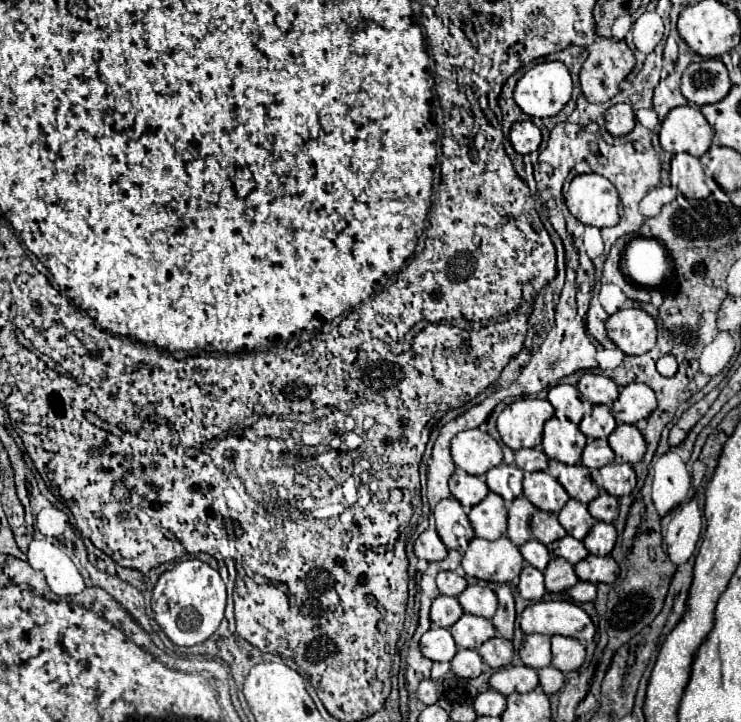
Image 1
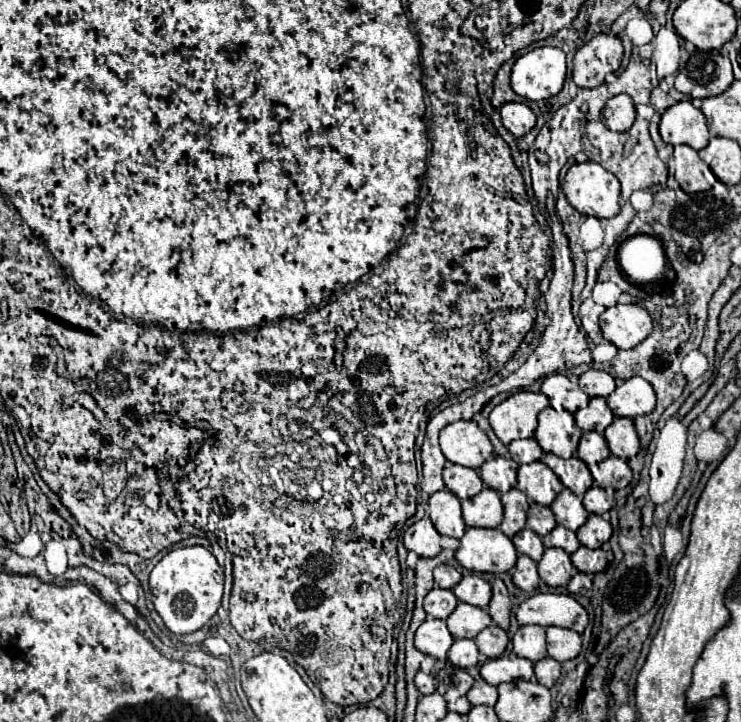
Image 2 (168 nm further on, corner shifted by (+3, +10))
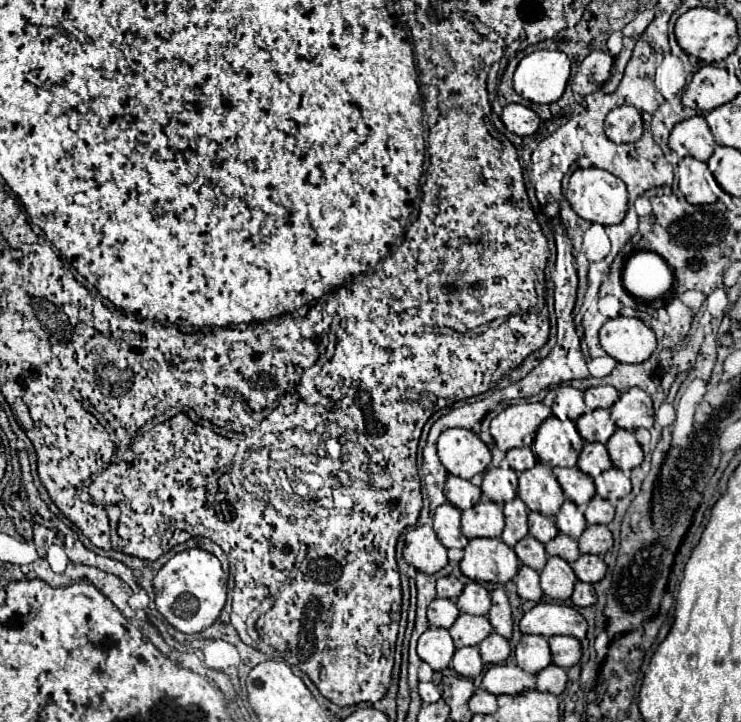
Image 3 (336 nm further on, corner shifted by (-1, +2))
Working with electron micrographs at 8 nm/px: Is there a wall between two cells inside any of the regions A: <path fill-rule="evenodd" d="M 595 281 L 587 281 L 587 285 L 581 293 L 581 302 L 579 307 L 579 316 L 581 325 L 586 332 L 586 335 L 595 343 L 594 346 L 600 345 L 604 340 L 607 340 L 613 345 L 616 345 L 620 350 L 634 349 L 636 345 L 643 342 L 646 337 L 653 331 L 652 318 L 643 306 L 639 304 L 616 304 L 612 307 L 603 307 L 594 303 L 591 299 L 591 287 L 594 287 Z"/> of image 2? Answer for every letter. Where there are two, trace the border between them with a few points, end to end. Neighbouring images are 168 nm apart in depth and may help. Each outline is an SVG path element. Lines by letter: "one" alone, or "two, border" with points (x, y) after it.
A: two, border (605, 307), (597, 320), (604, 339)

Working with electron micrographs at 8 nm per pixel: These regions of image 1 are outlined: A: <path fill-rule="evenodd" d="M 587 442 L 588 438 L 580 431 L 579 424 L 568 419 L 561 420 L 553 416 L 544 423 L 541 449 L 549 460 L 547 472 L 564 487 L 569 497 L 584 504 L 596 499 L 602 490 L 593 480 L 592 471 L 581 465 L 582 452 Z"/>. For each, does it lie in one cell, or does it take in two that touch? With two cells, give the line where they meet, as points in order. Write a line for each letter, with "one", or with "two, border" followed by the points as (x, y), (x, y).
A: two, border (549, 460), (559, 460), (566, 464), (580, 462)

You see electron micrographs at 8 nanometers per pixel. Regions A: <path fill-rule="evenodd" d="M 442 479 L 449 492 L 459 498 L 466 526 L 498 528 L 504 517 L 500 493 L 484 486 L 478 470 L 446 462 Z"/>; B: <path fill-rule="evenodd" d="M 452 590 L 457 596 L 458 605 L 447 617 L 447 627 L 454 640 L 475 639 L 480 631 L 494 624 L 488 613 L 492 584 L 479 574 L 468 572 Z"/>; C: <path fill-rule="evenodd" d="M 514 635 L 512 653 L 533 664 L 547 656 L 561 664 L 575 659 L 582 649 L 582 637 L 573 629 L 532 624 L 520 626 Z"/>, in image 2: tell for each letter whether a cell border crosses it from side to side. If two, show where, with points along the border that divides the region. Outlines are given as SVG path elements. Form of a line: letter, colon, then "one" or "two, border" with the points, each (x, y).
A: two, border (484, 486), (473, 496), (460, 500)
B: two, border (458, 602), (461, 601), (487, 608)
C: two, border (546, 627), (545, 643), (548, 655)

